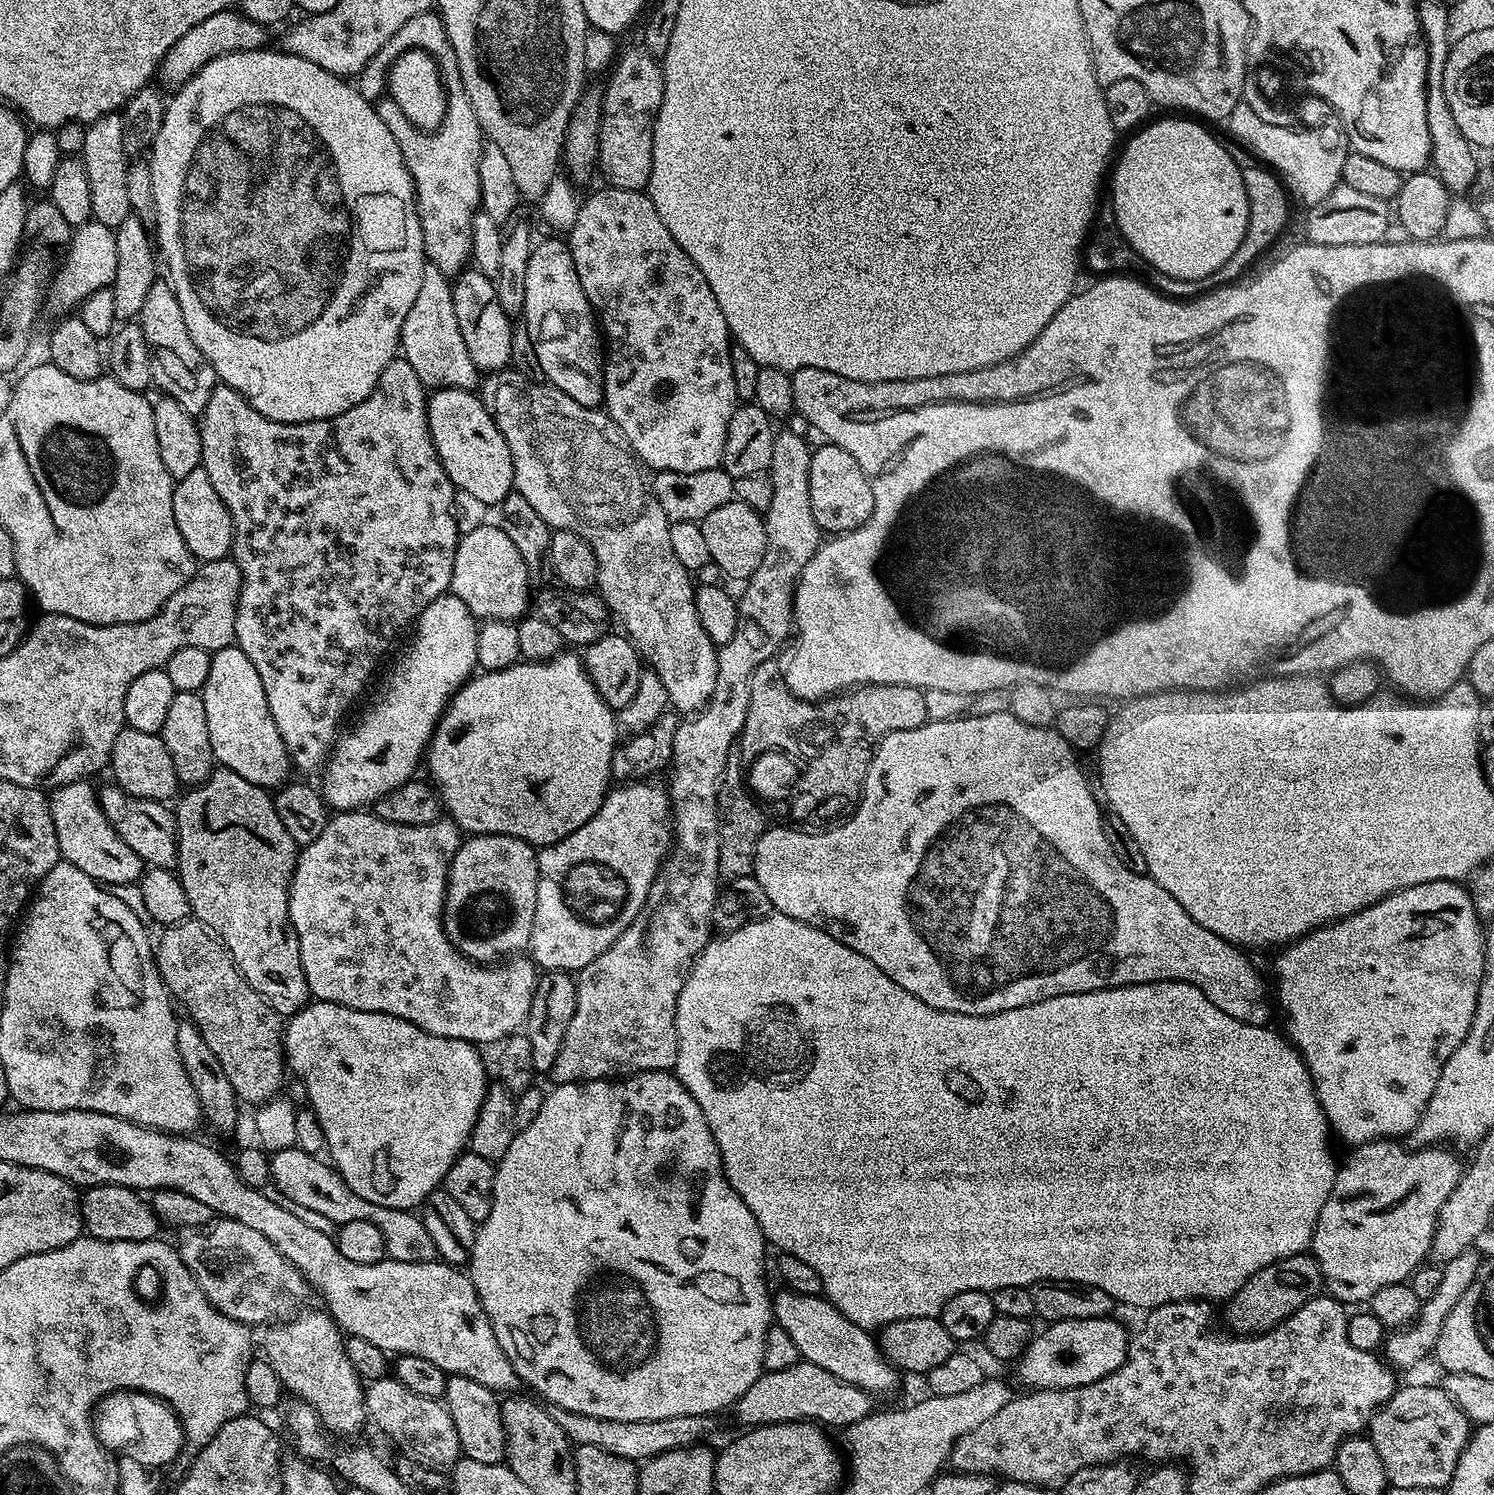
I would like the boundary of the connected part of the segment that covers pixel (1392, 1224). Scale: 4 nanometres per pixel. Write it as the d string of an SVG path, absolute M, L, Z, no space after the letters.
M1375 1140L1374 1142L1370 1142L1369 1144L1361 1144L1359 1147L1355 1149L1356 1152L1352 1157L1349 1158L1348 1161L1341 1163L1339 1167L1336 1169L1336 1181L1334 1182L1334 1186L1330 1190L1330 1198L1326 1198L1326 1206L1322 1206L1322 1214L1318 1214L1318 1226L1316 1227L1316 1233L1314 1234L1314 1238L1312 1239L1312 1246L1310 1249L1311 1255L1315 1256L1317 1266L1321 1270L1321 1278L1323 1280L1323 1287L1326 1289L1327 1295L1333 1296L1335 1300L1340 1301L1341 1304L1345 1306L1351 1306L1351 1304L1356 1304L1352 1306L1360 1306L1363 1302L1371 1301L1372 1296L1374 1294L1378 1294L1378 1290L1382 1290L1382 1286L1394 1286L1395 1284L1405 1283L1412 1276L1416 1269L1420 1268L1421 1265L1425 1263L1429 1259L1430 1253L1432 1251L1432 1239L1434 1238L1434 1230L1436 1229L1436 1223L1438 1222L1438 1218L1440 1217L1440 1211L1442 1210L1442 1206L1446 1206L1446 1198L1450 1198L1450 1194L1454 1190L1454 1186L1458 1186L1458 1182L1460 1181L1462 1175L1462 1163L1460 1164L1460 1160L1455 1156L1452 1151L1444 1146L1429 1146L1427 1148L1416 1148L1413 1150L1411 1147L1403 1148L1403 1143L1397 1142L1396 1140Z

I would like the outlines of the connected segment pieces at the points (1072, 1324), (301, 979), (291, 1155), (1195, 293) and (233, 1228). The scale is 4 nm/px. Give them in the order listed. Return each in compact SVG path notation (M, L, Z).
M1113 1317L1102 1319L1068 1319L1058 1323L1051 1323L1042 1334L1037 1333L1027 1350L1020 1357L1017 1366L1018 1376L1026 1384L1025 1387L1037 1388L1077 1388L1089 1385L1090 1382L1100 1381L1106 1374L1113 1373L1128 1356L1129 1333Z
M219 766L213 767L205 780L185 792L188 793L184 797L179 797L180 805L174 808L178 842L176 868L182 890L186 890L192 916L224 945L232 955L236 969L244 975L244 981L279 1016L287 1018L301 1012L310 1003L310 993L288 905L288 886L296 869L298 845L294 838L290 838L286 826L282 826L275 799L269 789L246 782L246 778L234 774L234 770Z
M290 1147L272 1152L270 1167L272 1169L271 1183L276 1184L278 1191L284 1194L283 1199L305 1213L314 1212L325 1216L333 1226L346 1222L369 1220L378 1226L382 1233L382 1242L387 1259L398 1262L426 1262L429 1264L437 1259L436 1247L426 1231L423 1219L415 1211L407 1208L391 1208L378 1206L374 1202L366 1202L366 1198L358 1198L350 1186L341 1178L340 1173L325 1162L320 1156L311 1156L298 1147Z
M1257 166L1243 169L1244 185L1246 186L1246 198L1248 199L1248 229L1238 242L1238 250L1230 254L1230 258L1214 274L1210 274L1201 280L1175 280L1158 270L1149 268L1147 262L1142 259L1132 247L1125 242L1119 231L1100 232L1087 241L1082 252L1082 260L1092 272L1096 274L1135 274L1143 279L1148 287L1170 300L1195 300L1205 292L1214 292L1218 288L1231 286L1241 279L1240 276L1280 235L1288 224L1288 200L1290 193L1284 186L1283 180L1267 166Z
M216 1218L199 1230L185 1231L183 1236L180 1248L178 1244L181 1265L187 1268L193 1281L196 1279L197 1286L208 1299L205 1301L231 1320L249 1326L275 1325L291 1317L310 1293L304 1275L278 1254L263 1234L250 1226L242 1226L242 1222Z

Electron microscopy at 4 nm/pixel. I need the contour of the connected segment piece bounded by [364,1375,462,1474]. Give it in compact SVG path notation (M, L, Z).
M391 1375L371 1381L364 1390L364 1410L367 1419L384 1436L397 1444L399 1455L413 1464L421 1464L430 1470L451 1473L460 1461L462 1453L458 1442L458 1430L454 1418L450 1418L443 1399L422 1398L422 1394L410 1394L402 1382Z

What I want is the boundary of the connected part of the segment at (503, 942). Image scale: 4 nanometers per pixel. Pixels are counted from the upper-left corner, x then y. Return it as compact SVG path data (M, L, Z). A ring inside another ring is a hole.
M469 835L463 841L458 850L458 854L454 854L454 862L448 871L448 893L444 895L444 932L450 938L450 942L458 949L466 958L476 961L478 964L485 966L495 965L497 962L503 961L505 958L515 957L517 954L523 953L530 945L530 934L534 926L534 906L538 902L538 862L536 861L538 852L531 844L527 844L524 840L519 840L513 836L474 836Z

